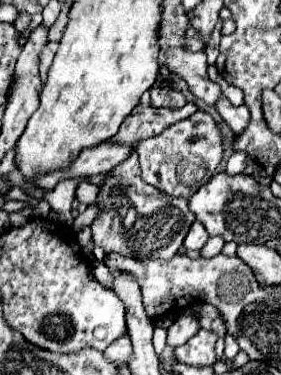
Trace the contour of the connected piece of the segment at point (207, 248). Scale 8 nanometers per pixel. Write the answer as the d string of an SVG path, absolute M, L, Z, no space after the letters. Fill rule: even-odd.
M210 236L208 242L206 242L206 244L202 246L202 250L200 250L200 256L202 256L202 258L212 258L212 256L220 254L222 246L224 246L224 240L222 240L220 236Z

